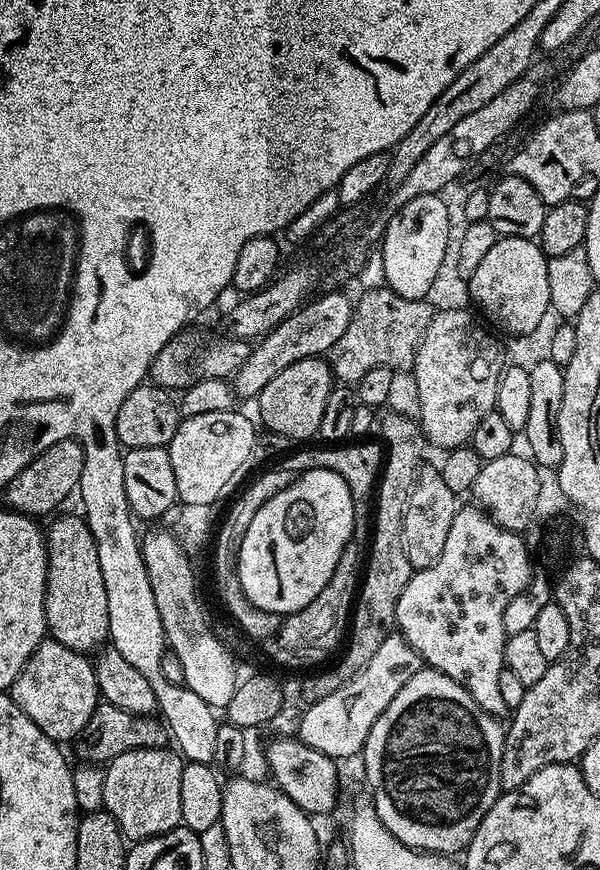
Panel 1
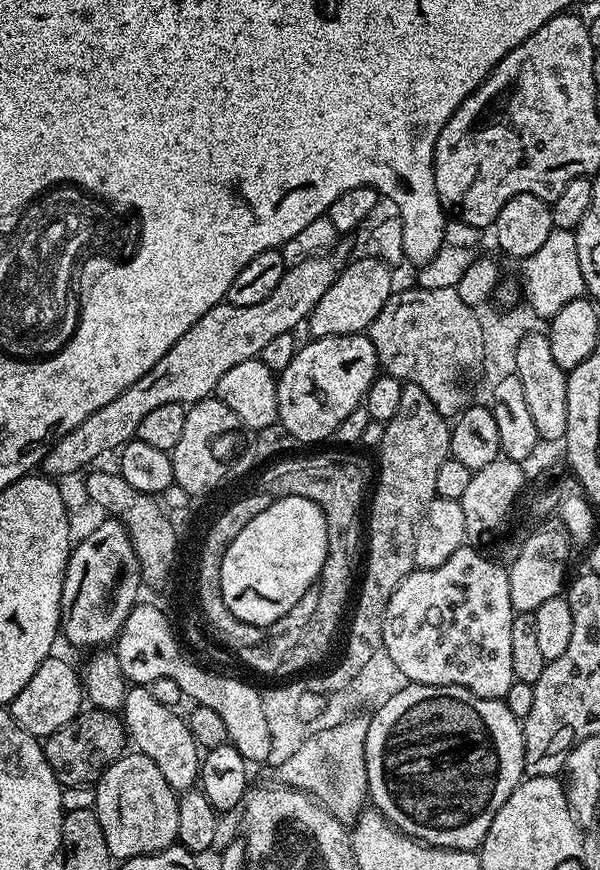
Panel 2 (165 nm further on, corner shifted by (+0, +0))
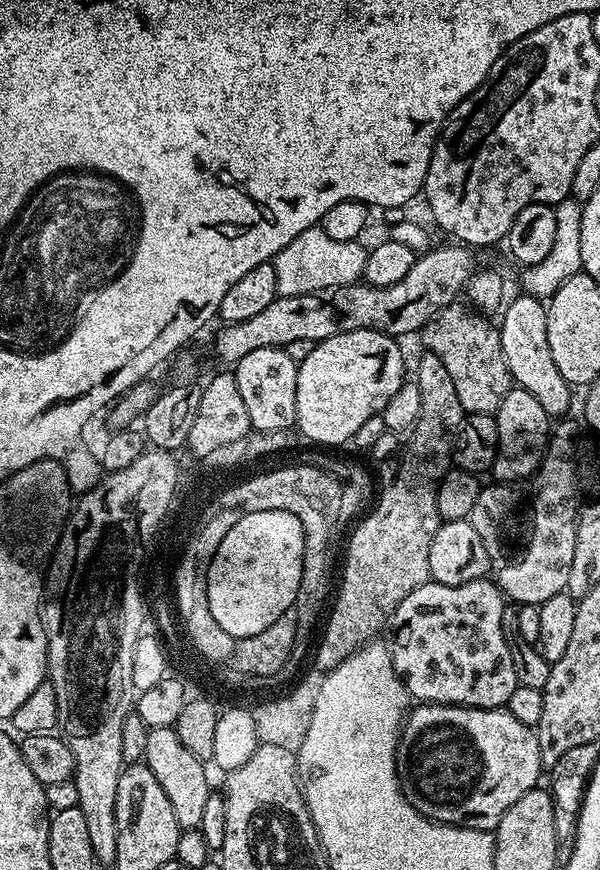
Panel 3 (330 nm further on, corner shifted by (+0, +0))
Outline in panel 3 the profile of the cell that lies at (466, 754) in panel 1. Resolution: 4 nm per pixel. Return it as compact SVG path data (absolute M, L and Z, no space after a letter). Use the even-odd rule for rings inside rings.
M417 703L409 711L401 729L400 738L396 742L396 777L400 779L400 789L405 798L418 810L423 816L430 820L438 820L442 824L458 824L461 828L473 828L474 830L486 830L492 832L502 822L502 814L522 798L531 788L537 787L542 765L540 763L540 747L535 731L528 728L514 714L510 714L504 708L463 708L457 704L426 704Z

